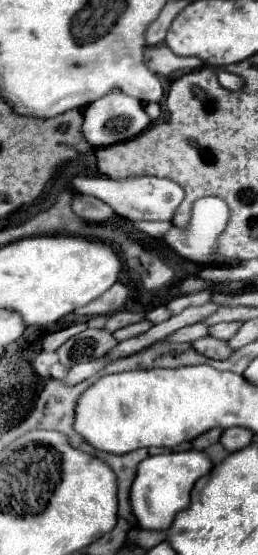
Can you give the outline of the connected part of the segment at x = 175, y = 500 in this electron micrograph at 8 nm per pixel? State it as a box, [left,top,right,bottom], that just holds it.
[131,451,213,529]

